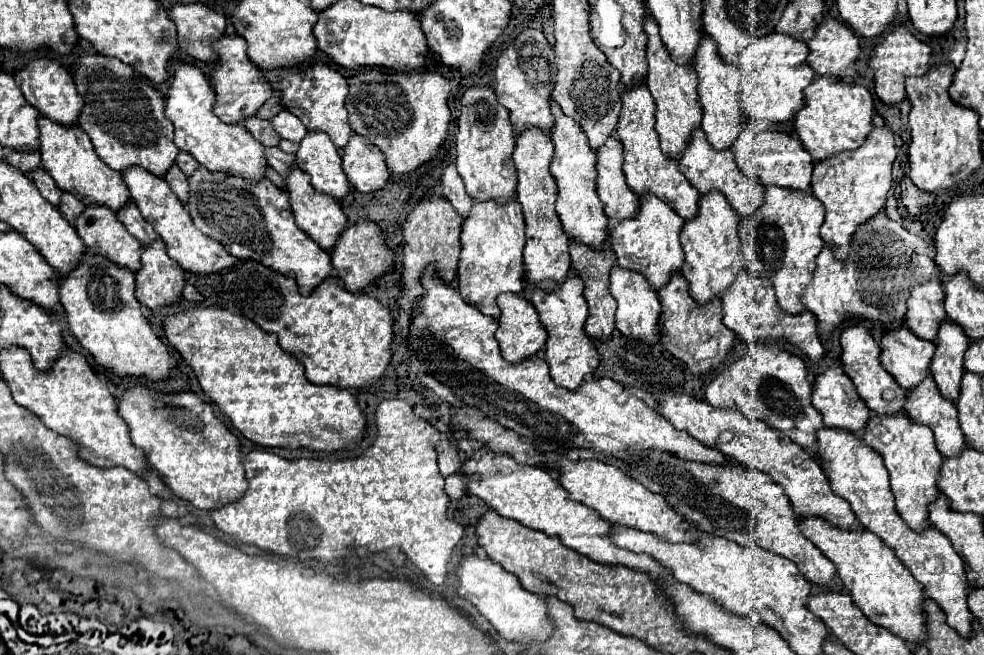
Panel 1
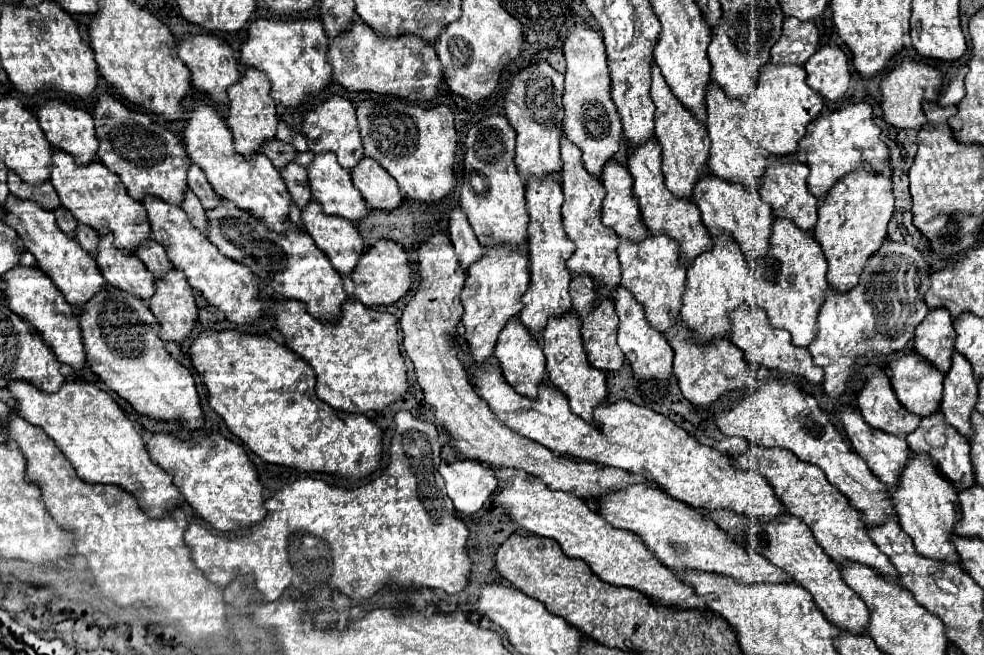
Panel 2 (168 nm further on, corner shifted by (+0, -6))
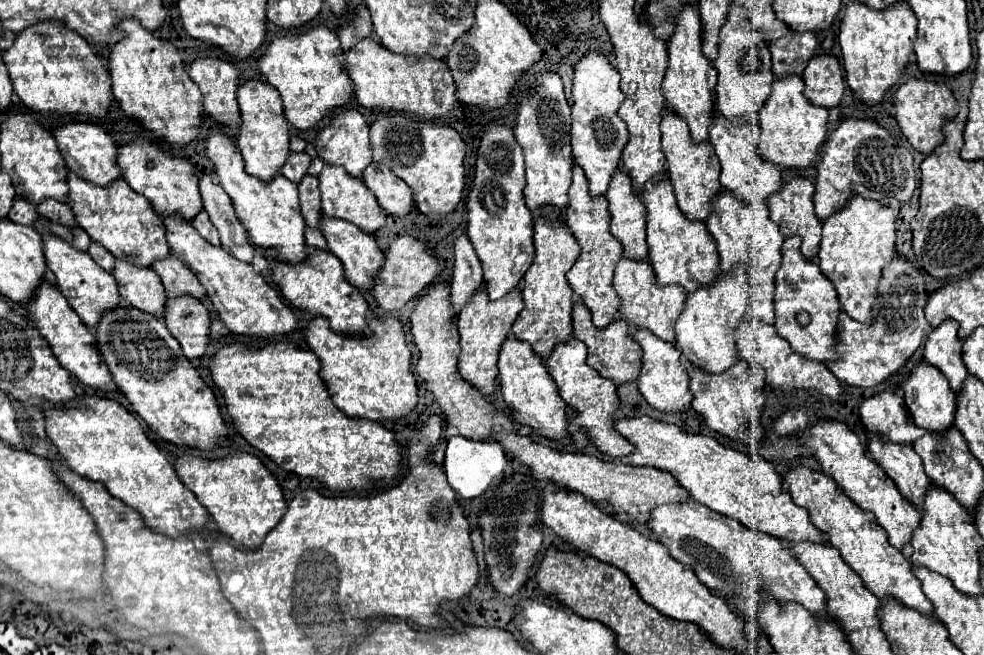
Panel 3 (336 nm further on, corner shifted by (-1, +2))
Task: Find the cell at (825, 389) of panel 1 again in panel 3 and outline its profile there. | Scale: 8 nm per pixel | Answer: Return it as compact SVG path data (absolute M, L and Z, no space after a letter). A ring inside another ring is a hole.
M868 433L868 455L886 471L912 505L922 507L922 497L930 479L924 475L922 459L916 455L912 445L882 443L878 433Z

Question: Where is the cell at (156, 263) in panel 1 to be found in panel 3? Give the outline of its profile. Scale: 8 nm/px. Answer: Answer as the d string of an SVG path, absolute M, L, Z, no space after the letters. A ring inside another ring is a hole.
M190 295L166 299L164 321L188 359L206 355L206 345L210 341L210 315L200 299Z

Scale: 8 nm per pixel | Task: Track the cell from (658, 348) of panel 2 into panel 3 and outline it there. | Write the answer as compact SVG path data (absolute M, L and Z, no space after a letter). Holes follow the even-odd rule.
M634 327L634 341L642 347L642 369L638 375L638 389L644 395L644 399L656 407L658 411L682 411L690 407L692 393L688 389L688 375L682 367L682 353L676 349L674 343L658 339L652 331Z

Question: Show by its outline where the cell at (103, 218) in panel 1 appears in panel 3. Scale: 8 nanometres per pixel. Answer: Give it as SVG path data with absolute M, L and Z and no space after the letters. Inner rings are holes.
M116 259L112 275L118 281L120 295L128 299L132 307L138 307L156 317L164 315L166 293L154 269L138 267L124 259Z

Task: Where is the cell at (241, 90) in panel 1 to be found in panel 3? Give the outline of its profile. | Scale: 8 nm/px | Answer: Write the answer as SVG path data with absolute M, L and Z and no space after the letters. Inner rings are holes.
M250 79L238 87L238 107L240 107L242 123L240 123L236 141L246 163L246 171L250 175L260 177L262 181L270 181L278 173L278 169L284 165L290 153L288 149L290 125L284 117L280 93L266 81Z

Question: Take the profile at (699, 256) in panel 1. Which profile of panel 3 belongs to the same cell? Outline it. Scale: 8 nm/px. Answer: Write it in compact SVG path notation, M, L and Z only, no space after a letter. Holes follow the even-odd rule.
M736 263L728 273L718 273L718 277L688 293L684 311L676 321L676 347L692 361L694 365L706 371L726 371L736 359L736 341L734 331L744 317L748 307L748 279L746 279L746 263Z

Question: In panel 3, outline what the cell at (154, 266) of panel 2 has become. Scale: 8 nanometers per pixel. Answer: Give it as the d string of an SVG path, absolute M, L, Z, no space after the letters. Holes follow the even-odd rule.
M168 255L166 259L156 261L152 265L152 269L162 279L162 285L166 289L168 297L176 297L176 295L188 293L188 295L194 295L196 299L200 299L202 295L206 295L204 287L194 277L194 273L182 261L178 261L178 257L174 257L174 255Z

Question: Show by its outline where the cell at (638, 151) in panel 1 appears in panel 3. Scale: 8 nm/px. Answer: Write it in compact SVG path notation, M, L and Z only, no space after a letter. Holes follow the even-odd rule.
M662 173L658 181L646 181L642 191L642 201L646 205L646 239L648 239L648 259L652 261L656 279L660 285L678 283L688 293L696 291L706 283L712 283L720 271L720 259L714 239L708 235L704 221L688 219L676 205L668 173Z

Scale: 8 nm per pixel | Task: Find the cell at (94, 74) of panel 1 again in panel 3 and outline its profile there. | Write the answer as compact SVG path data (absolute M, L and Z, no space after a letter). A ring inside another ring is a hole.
M142 133L138 139L120 145L118 147L118 167L122 169L124 181L140 195L144 195L154 211L162 217L170 213L178 213L184 219L194 219L198 211L202 209L202 199L198 191L198 175L194 171L194 165L190 165L188 159L176 157L172 153L166 153L160 149L160 145L146 133Z

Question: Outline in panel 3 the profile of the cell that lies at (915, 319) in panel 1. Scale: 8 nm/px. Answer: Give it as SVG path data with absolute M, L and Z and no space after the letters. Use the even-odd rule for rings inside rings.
M944 321L932 333L928 335L928 341L924 343L924 359L938 367L946 379L950 381L950 387L958 391L966 377L966 367L962 361L962 343L958 339L958 323Z

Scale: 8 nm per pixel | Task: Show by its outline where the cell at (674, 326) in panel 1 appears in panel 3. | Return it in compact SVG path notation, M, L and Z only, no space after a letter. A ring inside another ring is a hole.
M738 359L732 367L728 367L722 373L706 373L694 363L688 363L686 373L690 377L690 391L694 395L692 407L706 419L708 427L722 433L722 435L726 435L726 437L736 439L736 442L744 444L751 451L756 449L754 446L760 444L765 437L765 429L761 424L762 405L764 405L764 393L762 393L764 371L762 369L750 369L750 365L744 359Z

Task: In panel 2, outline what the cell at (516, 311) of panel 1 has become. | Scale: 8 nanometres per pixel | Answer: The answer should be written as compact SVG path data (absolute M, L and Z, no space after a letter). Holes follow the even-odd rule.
M513 317L505 329L501 331L499 335L499 341L495 345L495 357L501 365L501 371L503 371L503 377L505 381L523 397L529 397L529 399L537 399L537 391L539 391L539 385L543 383L545 379L545 357L543 357L543 351L537 343L537 339L523 327L523 323L519 321L519 317Z

